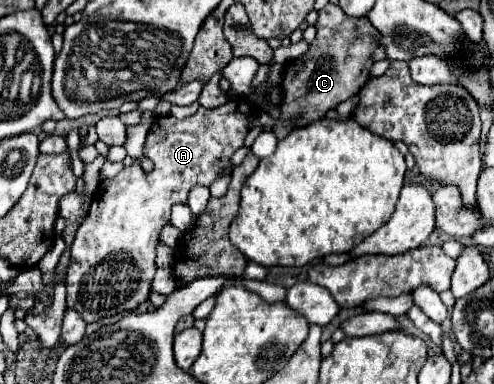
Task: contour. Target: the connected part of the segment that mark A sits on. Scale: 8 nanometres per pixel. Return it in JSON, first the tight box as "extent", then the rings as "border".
{"extent":[64,98,254,322],"border":[[[230,98],[226,104],[208,110],[198,108],[196,114],[178,120],[174,116],[156,118],[152,124],[144,152],[154,162],[152,172],[144,172],[138,162],[130,168],[124,168],[114,178],[102,180],[92,196],[92,204],[88,210],[86,220],[76,232],[76,238],[70,246],[70,266],[64,274],[64,286],[68,292],[68,308],[74,308],[84,322],[96,322],[106,316],[122,314],[136,310],[142,302],[148,300],[148,290],[152,286],[152,278],[156,272],[154,256],[156,256],[156,242],[160,240],[160,228],[170,222],[170,208],[176,202],[188,202],[188,192],[196,184],[210,186],[220,174],[228,174],[232,170],[230,156],[244,144],[248,134],[248,118],[252,116],[254,108],[244,98]]]}

